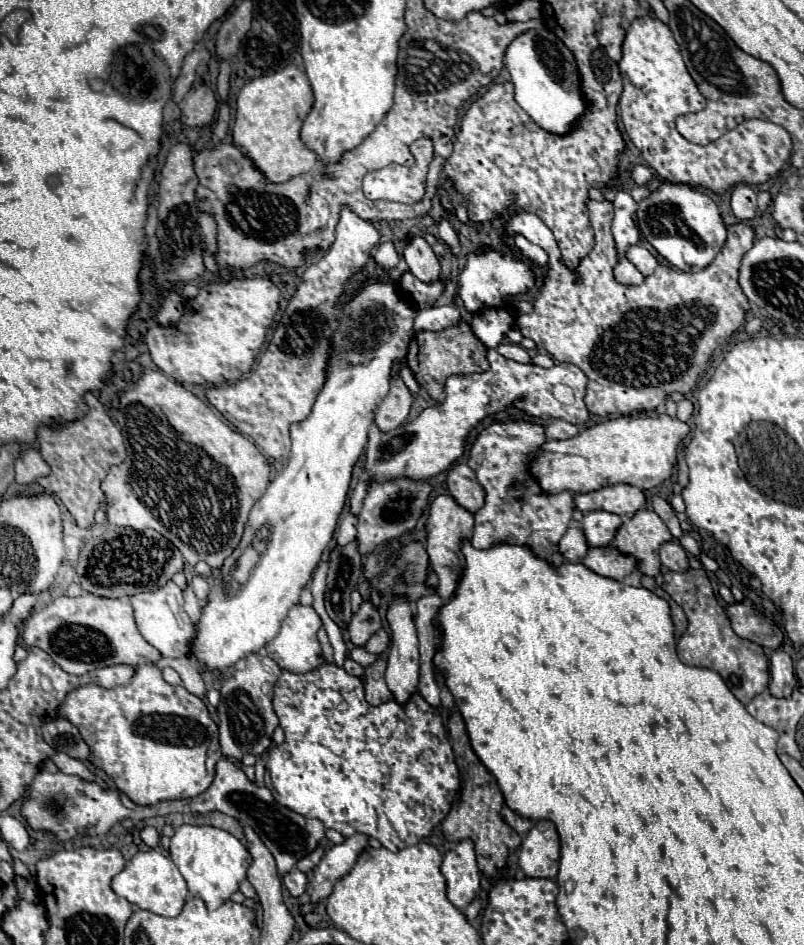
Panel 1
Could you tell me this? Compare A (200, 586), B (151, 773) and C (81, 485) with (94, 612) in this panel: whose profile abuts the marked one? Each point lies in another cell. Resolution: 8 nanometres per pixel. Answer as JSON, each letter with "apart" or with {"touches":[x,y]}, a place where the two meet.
{"A":"apart","B":{"touches":[145,663]},"C":"apart"}

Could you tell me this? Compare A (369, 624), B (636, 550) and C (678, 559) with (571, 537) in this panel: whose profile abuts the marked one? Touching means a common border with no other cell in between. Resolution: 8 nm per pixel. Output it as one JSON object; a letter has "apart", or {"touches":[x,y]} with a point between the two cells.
{"A":"apart","B":"apart","C":"apart"}

